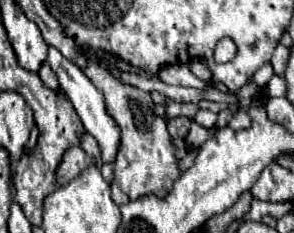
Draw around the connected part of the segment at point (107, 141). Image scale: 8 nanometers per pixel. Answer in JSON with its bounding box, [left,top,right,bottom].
[47,47,121,163]

